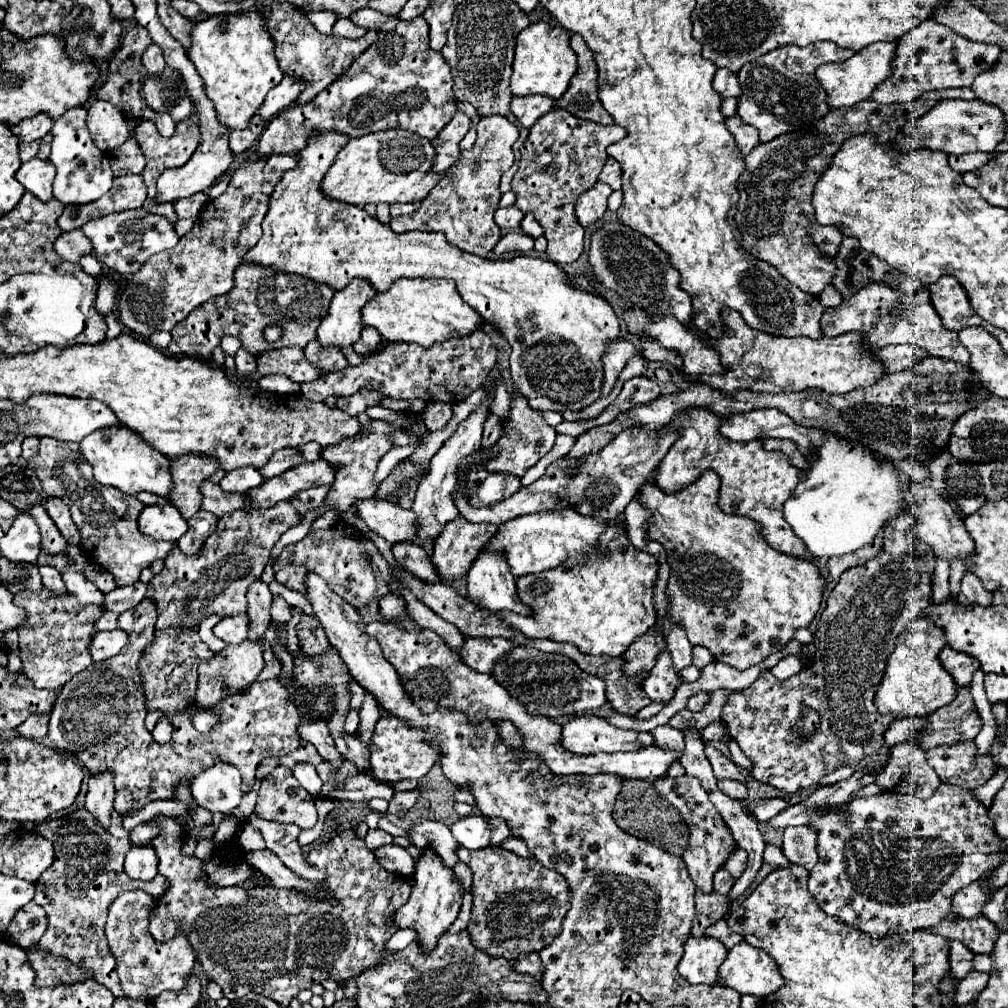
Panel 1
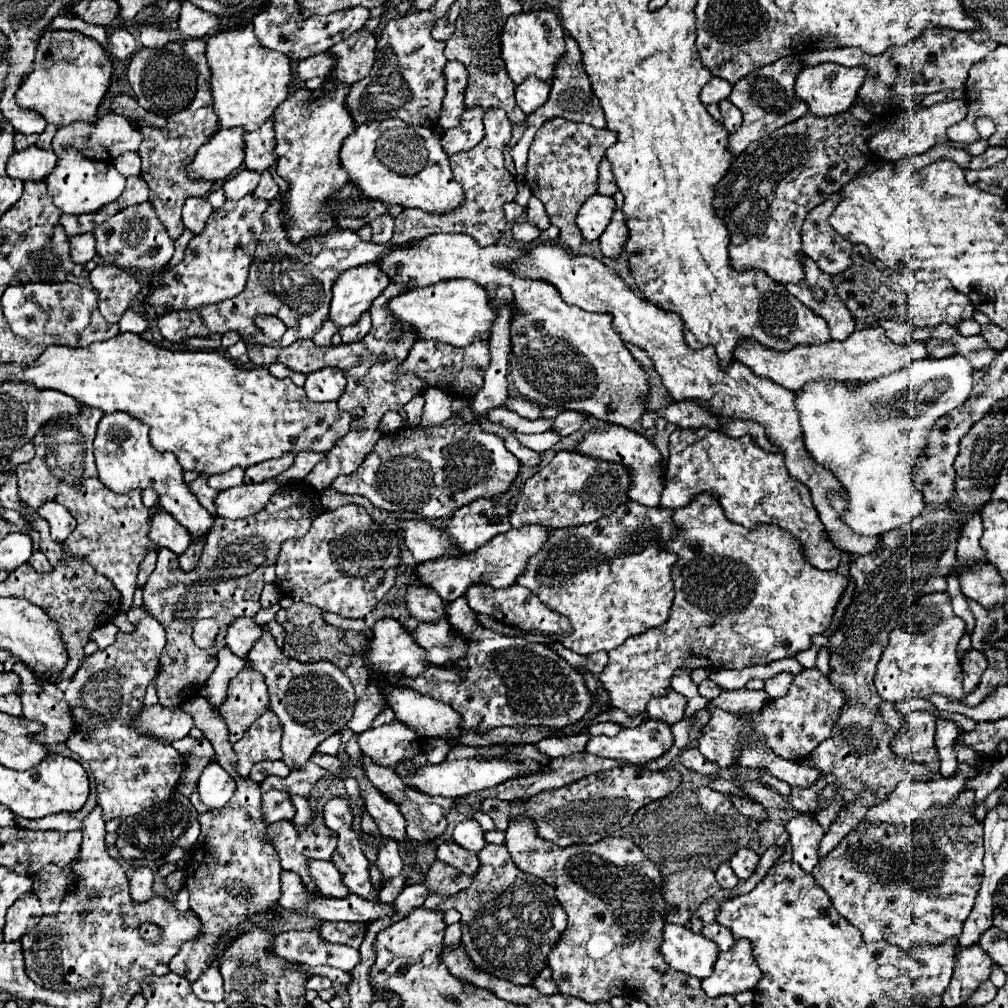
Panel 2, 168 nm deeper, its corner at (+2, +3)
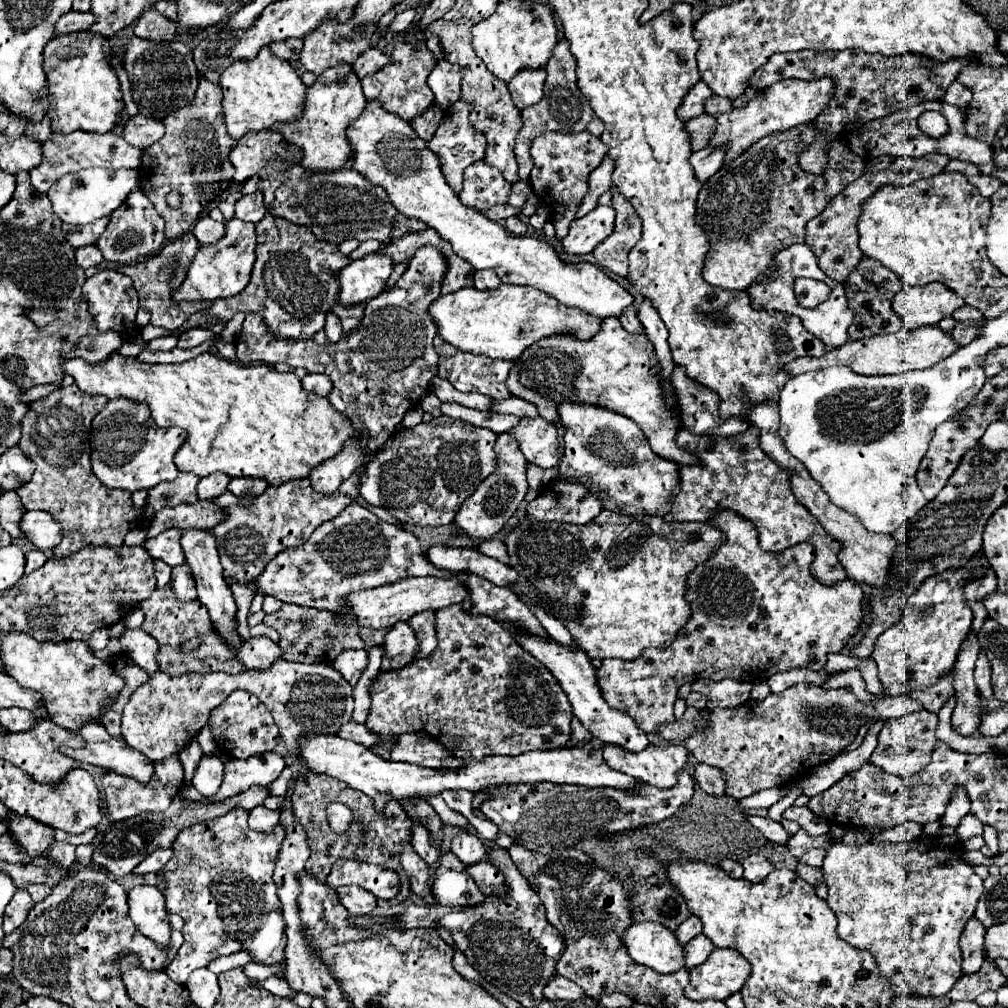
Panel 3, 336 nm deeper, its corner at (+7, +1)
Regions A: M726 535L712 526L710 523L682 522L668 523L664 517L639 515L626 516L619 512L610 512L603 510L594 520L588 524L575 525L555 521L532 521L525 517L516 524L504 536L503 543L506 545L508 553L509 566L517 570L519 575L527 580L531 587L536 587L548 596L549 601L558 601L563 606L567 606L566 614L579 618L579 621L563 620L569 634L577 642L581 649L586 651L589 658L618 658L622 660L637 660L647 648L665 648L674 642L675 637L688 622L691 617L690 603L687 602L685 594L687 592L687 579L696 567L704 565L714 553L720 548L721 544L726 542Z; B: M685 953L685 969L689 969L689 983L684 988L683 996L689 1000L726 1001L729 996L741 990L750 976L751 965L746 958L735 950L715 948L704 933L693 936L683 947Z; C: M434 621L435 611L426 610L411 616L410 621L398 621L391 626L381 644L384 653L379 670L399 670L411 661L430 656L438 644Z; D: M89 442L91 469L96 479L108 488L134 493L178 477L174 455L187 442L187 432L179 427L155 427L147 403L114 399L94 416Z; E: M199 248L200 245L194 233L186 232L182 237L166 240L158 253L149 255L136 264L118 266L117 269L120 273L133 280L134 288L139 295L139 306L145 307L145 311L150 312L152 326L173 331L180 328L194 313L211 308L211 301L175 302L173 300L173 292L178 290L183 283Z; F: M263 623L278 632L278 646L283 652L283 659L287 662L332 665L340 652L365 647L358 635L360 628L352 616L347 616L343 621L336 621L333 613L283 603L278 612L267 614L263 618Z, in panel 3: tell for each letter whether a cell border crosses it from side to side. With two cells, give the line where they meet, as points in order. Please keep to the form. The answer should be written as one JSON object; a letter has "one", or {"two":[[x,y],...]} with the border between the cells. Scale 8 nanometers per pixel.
{"A":"one","B":{"two":[[715,948],[705,960],[689,969]]},"C":{"two":[[408,621],[407,623],[417,639],[416,652],[412,656],[413,660]]},"D":"one","E":"one","F":"one"}

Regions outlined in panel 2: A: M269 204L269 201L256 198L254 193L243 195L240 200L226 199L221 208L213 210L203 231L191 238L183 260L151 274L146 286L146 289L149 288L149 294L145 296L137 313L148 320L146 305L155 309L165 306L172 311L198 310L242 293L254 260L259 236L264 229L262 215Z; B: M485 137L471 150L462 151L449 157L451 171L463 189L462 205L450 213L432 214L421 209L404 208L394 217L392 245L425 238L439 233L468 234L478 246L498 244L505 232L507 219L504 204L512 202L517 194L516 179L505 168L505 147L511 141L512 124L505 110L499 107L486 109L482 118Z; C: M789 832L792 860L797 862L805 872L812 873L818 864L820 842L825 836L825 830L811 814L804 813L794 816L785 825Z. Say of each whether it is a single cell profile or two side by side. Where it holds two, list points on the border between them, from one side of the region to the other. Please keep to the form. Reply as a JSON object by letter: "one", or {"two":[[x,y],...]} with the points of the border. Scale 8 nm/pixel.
{"A":"one","B":"one","C":"one"}

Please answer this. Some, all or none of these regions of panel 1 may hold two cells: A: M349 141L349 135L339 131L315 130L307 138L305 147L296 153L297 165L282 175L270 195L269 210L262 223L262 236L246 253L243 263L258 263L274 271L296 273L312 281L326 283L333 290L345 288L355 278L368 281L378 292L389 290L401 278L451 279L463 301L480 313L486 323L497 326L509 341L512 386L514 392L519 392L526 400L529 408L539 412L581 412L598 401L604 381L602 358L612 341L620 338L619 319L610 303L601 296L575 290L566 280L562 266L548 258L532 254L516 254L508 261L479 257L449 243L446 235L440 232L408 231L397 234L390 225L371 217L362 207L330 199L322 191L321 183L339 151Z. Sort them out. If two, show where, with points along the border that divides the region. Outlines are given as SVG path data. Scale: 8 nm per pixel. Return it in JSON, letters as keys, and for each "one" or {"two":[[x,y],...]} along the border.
{"A":"one"}

